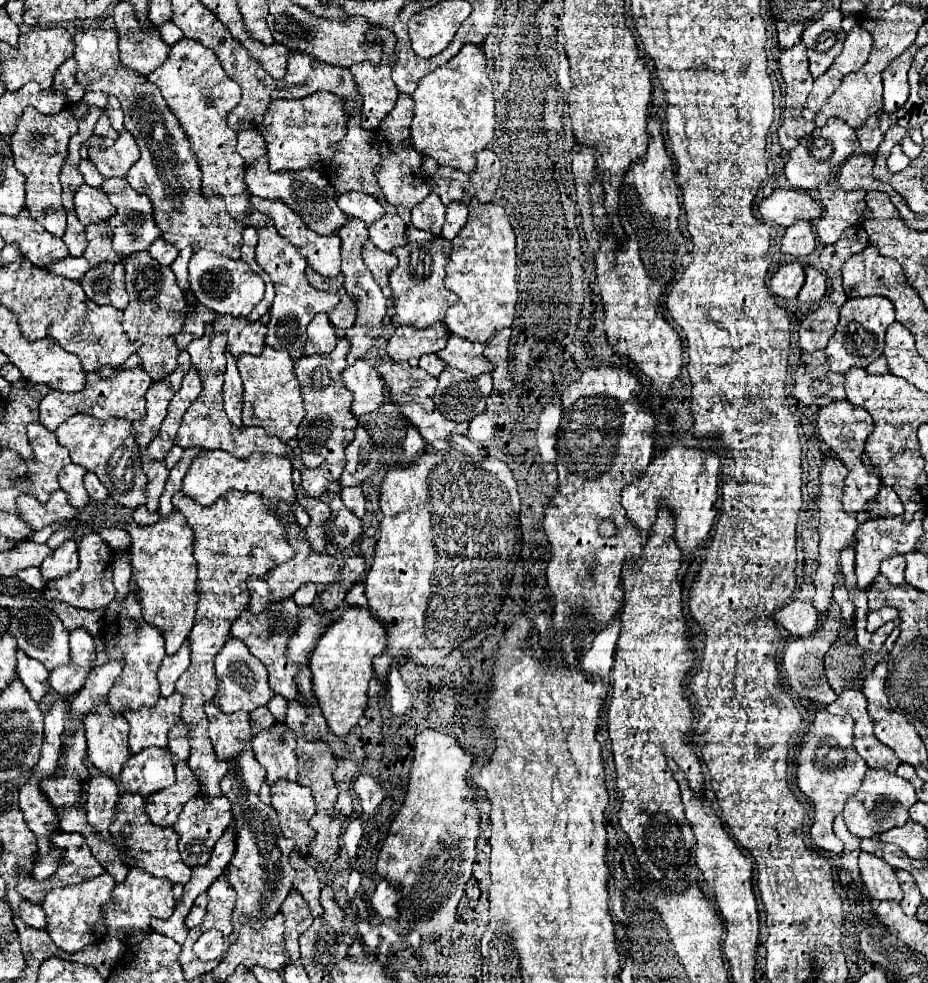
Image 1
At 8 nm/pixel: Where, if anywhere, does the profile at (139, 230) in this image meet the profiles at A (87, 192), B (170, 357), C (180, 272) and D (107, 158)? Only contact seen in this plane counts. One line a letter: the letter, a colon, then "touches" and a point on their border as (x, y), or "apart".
A: touches (109, 201)
B: touches (134, 252)
C: apart
D: touches (115, 176)

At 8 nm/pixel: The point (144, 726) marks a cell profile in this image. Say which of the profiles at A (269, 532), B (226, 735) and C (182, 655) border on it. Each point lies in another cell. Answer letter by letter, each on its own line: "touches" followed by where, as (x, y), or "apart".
A: touches (182, 704)
B: apart
C: touches (168, 695)

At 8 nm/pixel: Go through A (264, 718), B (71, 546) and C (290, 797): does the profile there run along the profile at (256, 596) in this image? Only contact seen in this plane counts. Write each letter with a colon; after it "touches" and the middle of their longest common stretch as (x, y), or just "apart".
A: apart
B: apart
C: apart

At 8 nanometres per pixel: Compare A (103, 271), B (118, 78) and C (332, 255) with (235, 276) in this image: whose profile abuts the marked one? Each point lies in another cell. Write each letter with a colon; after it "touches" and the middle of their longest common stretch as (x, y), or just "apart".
A: apart
B: touches (217, 253)
C: apart

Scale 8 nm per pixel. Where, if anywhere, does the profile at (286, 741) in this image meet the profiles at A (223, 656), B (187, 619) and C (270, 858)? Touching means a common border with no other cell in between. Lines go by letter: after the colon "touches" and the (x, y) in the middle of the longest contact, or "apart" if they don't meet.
A: apart
B: apart
C: touches (257, 760)

